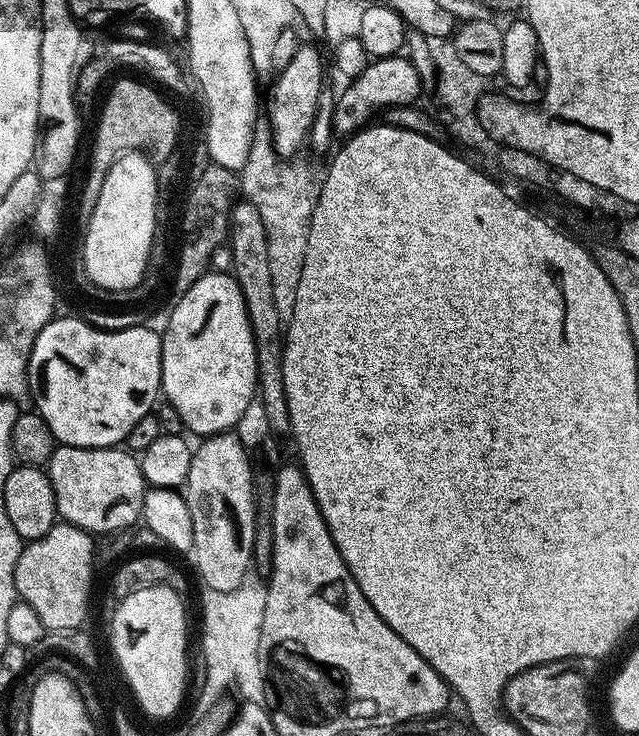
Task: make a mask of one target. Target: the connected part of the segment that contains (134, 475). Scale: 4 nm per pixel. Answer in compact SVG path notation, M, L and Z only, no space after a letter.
M60 444L49 458L46 471L56 499L56 515L63 523L78 526L89 534L123 532L131 529L132 523L141 519L144 510L146 485L140 469L140 461L133 453L120 446L111 448L79 448Z

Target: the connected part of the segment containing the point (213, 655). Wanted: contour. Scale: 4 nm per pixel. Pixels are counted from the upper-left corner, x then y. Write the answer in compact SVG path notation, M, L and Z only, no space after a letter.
M254 570L243 576L230 595L219 596L210 588L202 590L202 660L204 686L200 692L202 711L208 712L221 700L230 684L238 684L243 701L254 705L267 703L267 681L260 664L260 644L263 615L266 608L267 585Z

